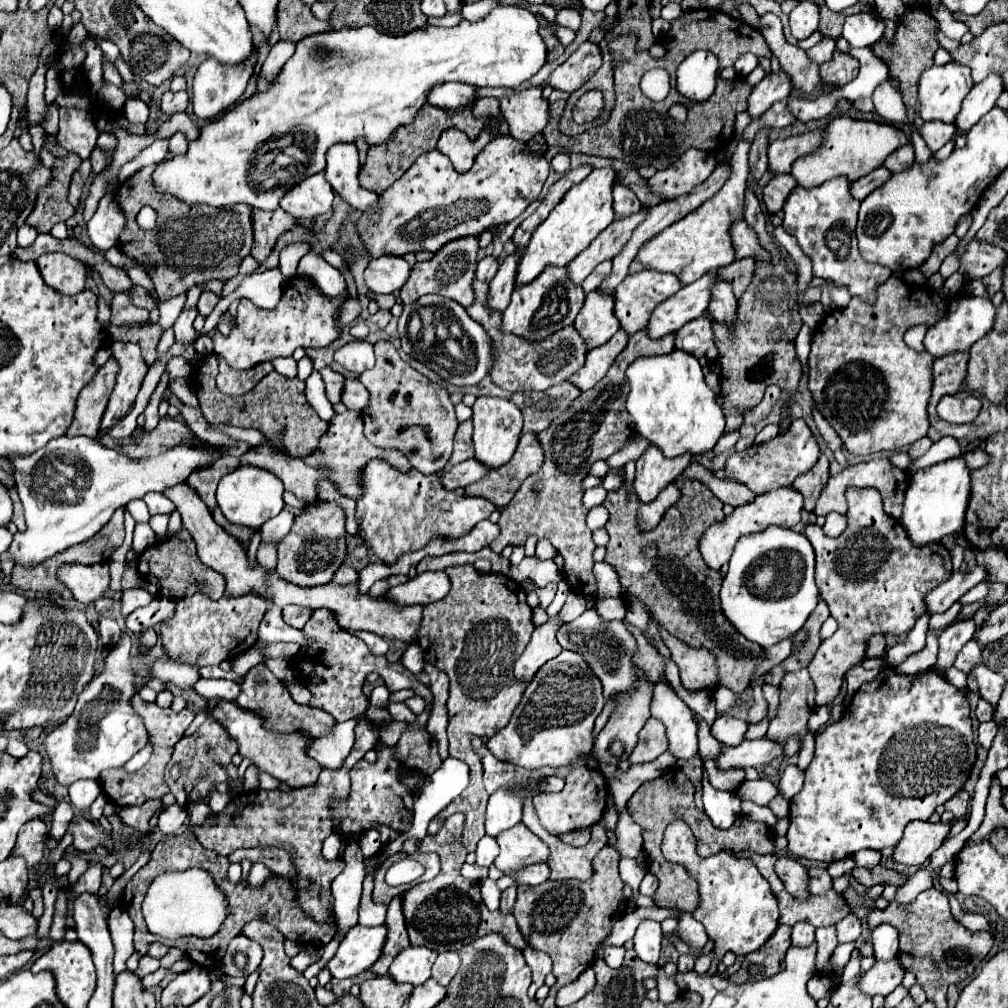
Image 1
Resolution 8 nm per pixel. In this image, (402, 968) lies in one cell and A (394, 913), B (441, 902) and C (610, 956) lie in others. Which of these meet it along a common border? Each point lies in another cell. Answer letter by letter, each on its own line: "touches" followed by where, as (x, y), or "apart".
A: touches (395, 957)
B: touches (425, 946)
C: apart

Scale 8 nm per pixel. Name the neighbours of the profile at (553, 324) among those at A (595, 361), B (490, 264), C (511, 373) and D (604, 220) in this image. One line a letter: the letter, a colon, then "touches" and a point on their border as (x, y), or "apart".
A: apart
B: apart
C: touches (527, 339)
D: touches (540, 273)

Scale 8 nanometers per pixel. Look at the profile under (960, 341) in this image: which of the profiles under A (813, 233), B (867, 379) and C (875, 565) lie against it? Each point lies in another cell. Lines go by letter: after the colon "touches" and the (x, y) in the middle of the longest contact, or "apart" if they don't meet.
A: apart
B: touches (936, 322)
C: apart

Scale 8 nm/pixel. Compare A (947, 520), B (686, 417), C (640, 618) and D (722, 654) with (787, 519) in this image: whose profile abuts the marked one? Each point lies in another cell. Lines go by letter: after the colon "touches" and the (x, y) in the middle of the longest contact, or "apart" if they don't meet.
A: apart
B: apart
C: apart
D: touches (699, 549)

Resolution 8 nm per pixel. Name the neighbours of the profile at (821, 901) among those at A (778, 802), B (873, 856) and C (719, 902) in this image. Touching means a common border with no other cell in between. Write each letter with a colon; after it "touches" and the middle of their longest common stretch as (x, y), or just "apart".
A: apart
B: apart
C: touches (778, 908)

